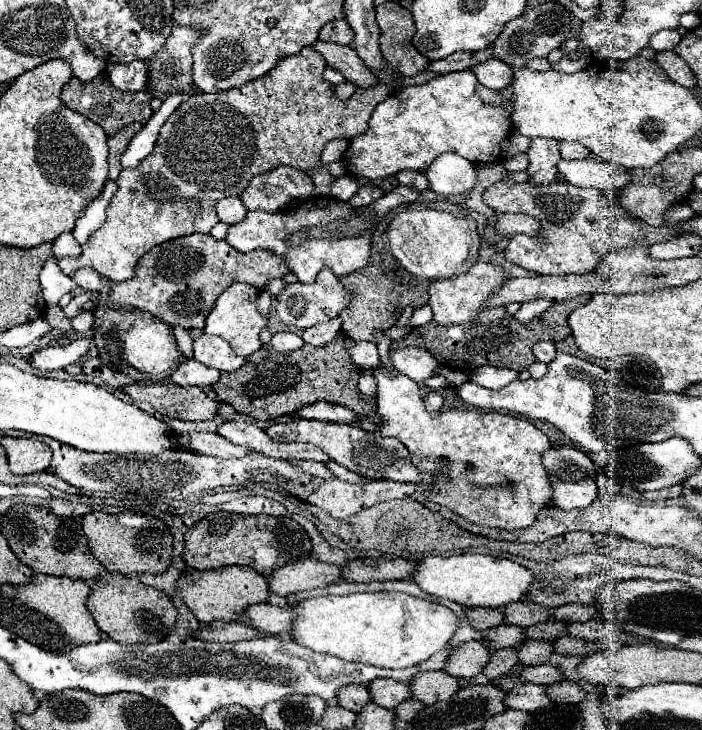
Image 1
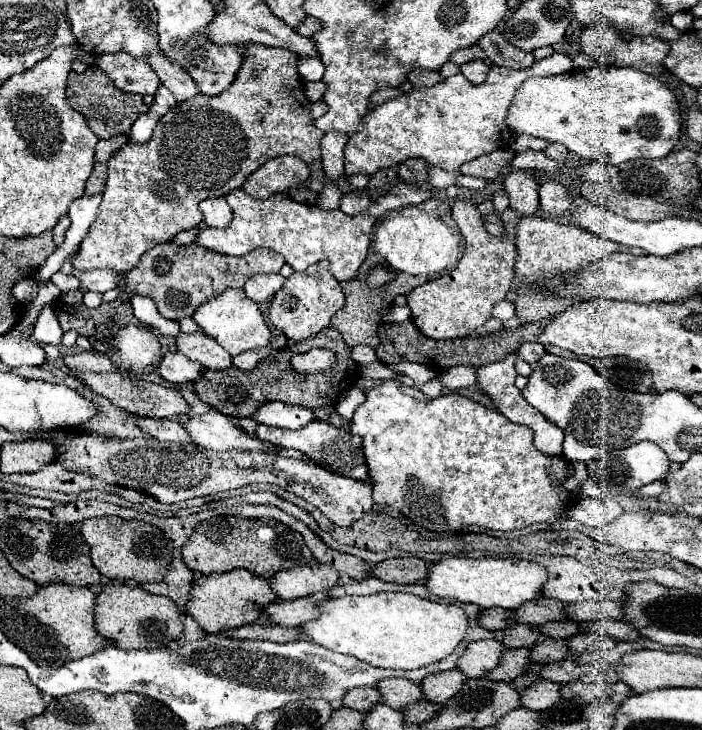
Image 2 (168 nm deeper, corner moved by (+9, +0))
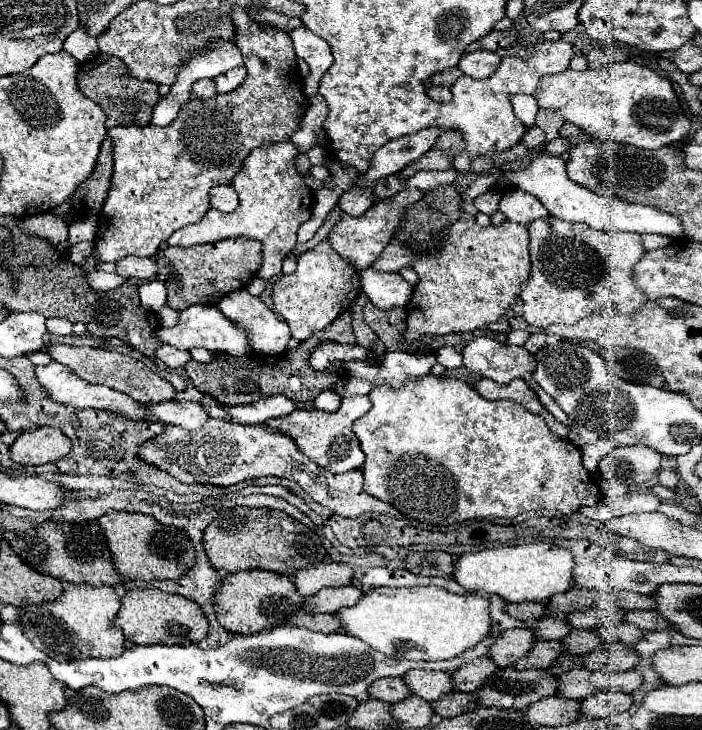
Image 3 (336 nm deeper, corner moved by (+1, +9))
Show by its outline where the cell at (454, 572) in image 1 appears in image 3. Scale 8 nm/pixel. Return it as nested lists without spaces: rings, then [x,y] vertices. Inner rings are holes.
[[[540,542],[540,544],[522,544],[522,546],[502,546],[502,548],[480,550],[474,554],[462,554],[454,564],[454,580],[468,592],[498,594],[506,602],[544,602],[552,594],[566,592],[572,588],[572,584],[570,584],[572,566],[574,566],[572,552],[566,548],[560,548],[556,544]]]

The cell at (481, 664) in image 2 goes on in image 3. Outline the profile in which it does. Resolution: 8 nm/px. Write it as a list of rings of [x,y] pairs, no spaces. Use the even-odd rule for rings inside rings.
[[[526,628],[506,630],[496,638],[494,644],[490,644],[488,658],[492,658],[494,664],[498,664],[498,668],[512,666],[514,660],[522,658],[530,650],[532,642],[534,642],[534,636]]]

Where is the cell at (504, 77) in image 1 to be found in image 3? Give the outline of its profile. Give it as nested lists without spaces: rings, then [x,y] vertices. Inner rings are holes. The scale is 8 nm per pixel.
[[[476,50],[476,52],[470,52],[466,54],[460,62],[458,62],[458,68],[472,76],[472,78],[488,78],[496,66],[500,64],[500,56],[496,52],[486,52],[486,50]]]

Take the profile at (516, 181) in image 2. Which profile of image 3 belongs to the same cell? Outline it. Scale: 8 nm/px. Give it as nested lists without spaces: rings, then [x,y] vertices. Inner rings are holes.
[[[506,192],[500,200],[500,212],[504,212],[506,220],[510,222],[520,222],[520,224],[530,224],[530,220],[538,220],[548,216],[548,210],[542,206],[542,202],[528,194],[528,192]]]

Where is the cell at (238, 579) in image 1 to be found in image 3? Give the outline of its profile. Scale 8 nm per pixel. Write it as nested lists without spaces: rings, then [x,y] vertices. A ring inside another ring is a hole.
[[[242,570],[224,576],[222,588],[214,594],[214,610],[220,626],[228,632],[254,634],[278,626],[300,608],[302,600],[290,578],[268,570]]]

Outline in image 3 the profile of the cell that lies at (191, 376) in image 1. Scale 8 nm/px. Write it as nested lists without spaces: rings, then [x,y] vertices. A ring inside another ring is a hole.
[[[164,344],[164,346],[160,346],[160,348],[156,350],[156,358],[158,358],[162,364],[166,364],[168,368],[184,368],[184,364],[188,364],[192,356],[190,356],[190,352],[186,352],[186,350],[178,350],[178,348],[174,348],[174,346]]]

